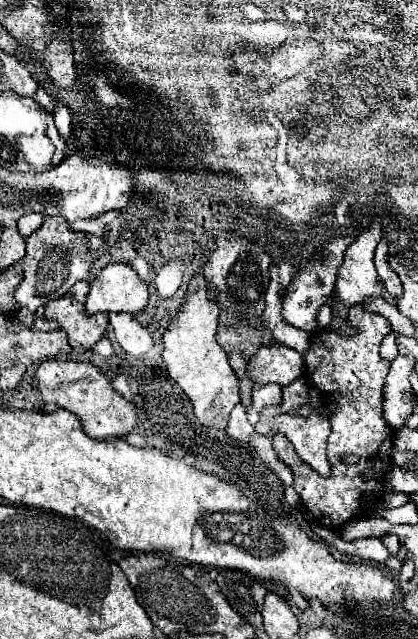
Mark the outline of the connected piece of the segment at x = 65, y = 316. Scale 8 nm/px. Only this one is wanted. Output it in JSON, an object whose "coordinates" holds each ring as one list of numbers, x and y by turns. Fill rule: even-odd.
{"coordinates":[[63,296,59,300,49,300,45,306,45,318,55,320,69,336,71,348,91,350,105,334,109,314,87,316,83,304,79,304,71,296]]}

